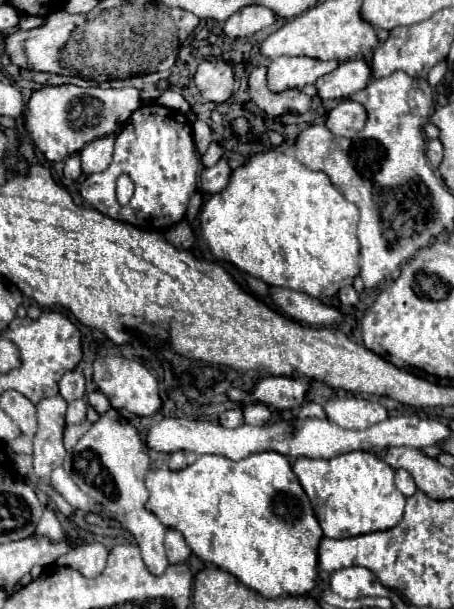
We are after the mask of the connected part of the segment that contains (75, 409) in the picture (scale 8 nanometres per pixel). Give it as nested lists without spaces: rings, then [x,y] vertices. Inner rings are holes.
[[[74,400],[68,404],[68,412],[66,412],[66,424],[80,424],[86,420],[84,416],[86,410],[86,402],[84,400]]]

